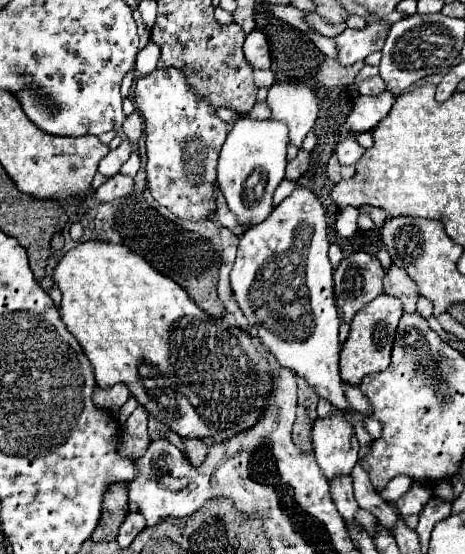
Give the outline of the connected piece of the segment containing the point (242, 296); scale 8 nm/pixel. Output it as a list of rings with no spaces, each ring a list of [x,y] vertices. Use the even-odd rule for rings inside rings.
[[[296,187],[272,213],[264,223],[258,223],[258,227],[250,227],[238,243],[238,255],[236,263],[230,273],[232,291],[238,299],[238,305],[242,307],[244,315],[250,321],[250,327],[258,331],[258,337],[262,339],[262,345],[276,357],[276,361],[304,377],[320,397],[328,399],[334,407],[350,413],[354,433],[360,443],[358,457],[366,455],[366,447],[374,441],[366,427],[364,417],[350,407],[346,395],[344,395],[344,383],[338,373],[338,359],[340,359],[340,343],[338,343],[338,313],[334,307],[334,295],[332,295],[332,265],[328,261],[328,225],[326,225],[326,209],[318,201],[318,197],[304,189]]]

